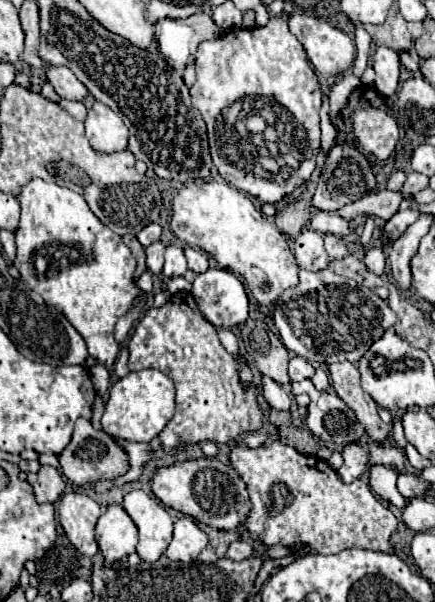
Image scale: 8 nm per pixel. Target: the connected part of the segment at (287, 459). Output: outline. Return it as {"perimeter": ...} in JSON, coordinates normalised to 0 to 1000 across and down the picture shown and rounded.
{"perimeter":[[[641,729],[605,736],[586,746],[572,743],[531,746],[531,772],[563,799],[582,836],[582,849],[572,852],[563,869],[563,879],[577,885],[582,895],[605,899],[609,905],[651,905],[651,909],[710,905],[724,919],[779,919],[807,909],[903,919],[894,892],[913,879],[913,862],[894,849],[894,842],[885,842],[853,819],[848,806],[834,796],[821,796],[798,806],[784,799],[775,782],[761,779],[752,766],[724,756],[692,756],[678,743],[655,739]]]}

